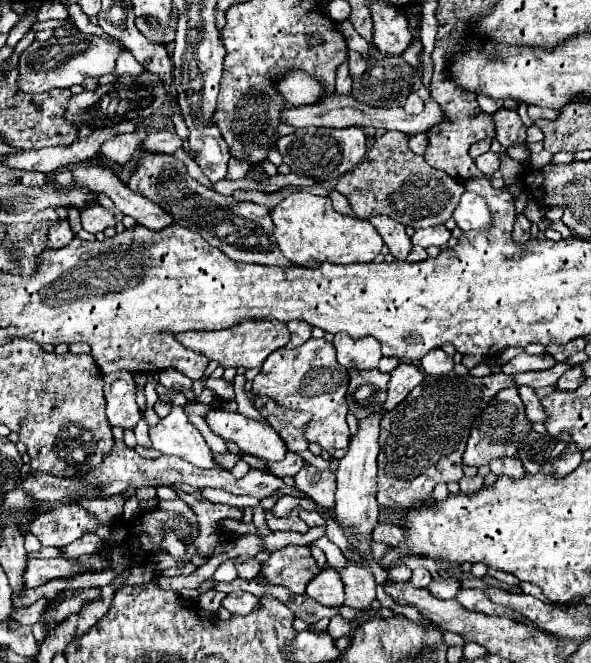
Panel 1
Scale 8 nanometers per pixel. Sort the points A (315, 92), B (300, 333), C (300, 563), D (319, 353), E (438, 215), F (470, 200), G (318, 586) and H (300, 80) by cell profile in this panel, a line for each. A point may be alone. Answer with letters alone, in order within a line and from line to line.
A H
B
C
D
E
F
G

